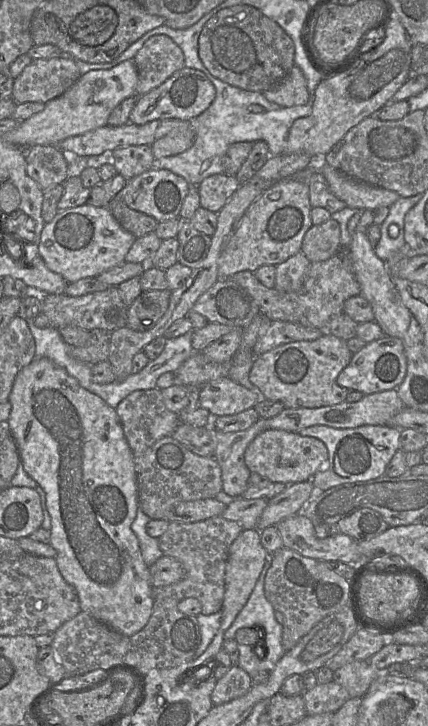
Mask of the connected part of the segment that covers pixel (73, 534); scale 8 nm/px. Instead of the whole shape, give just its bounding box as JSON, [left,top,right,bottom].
[8,358,154,637]

